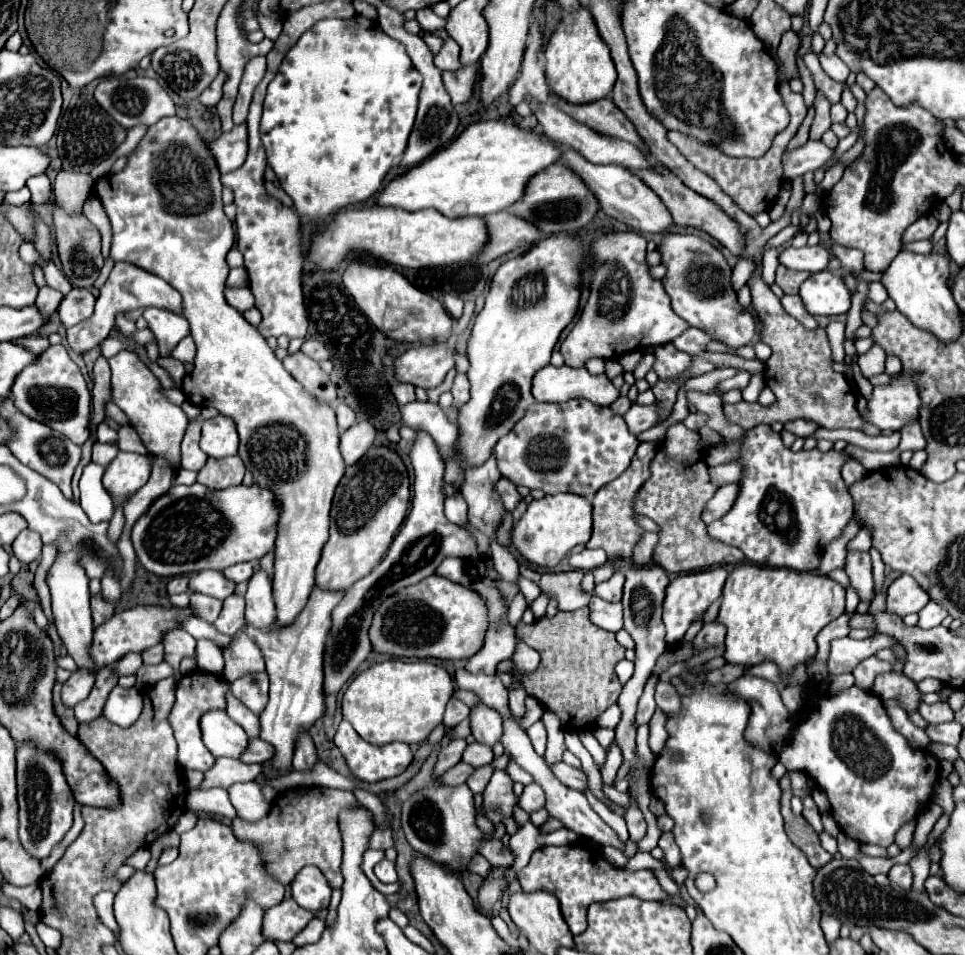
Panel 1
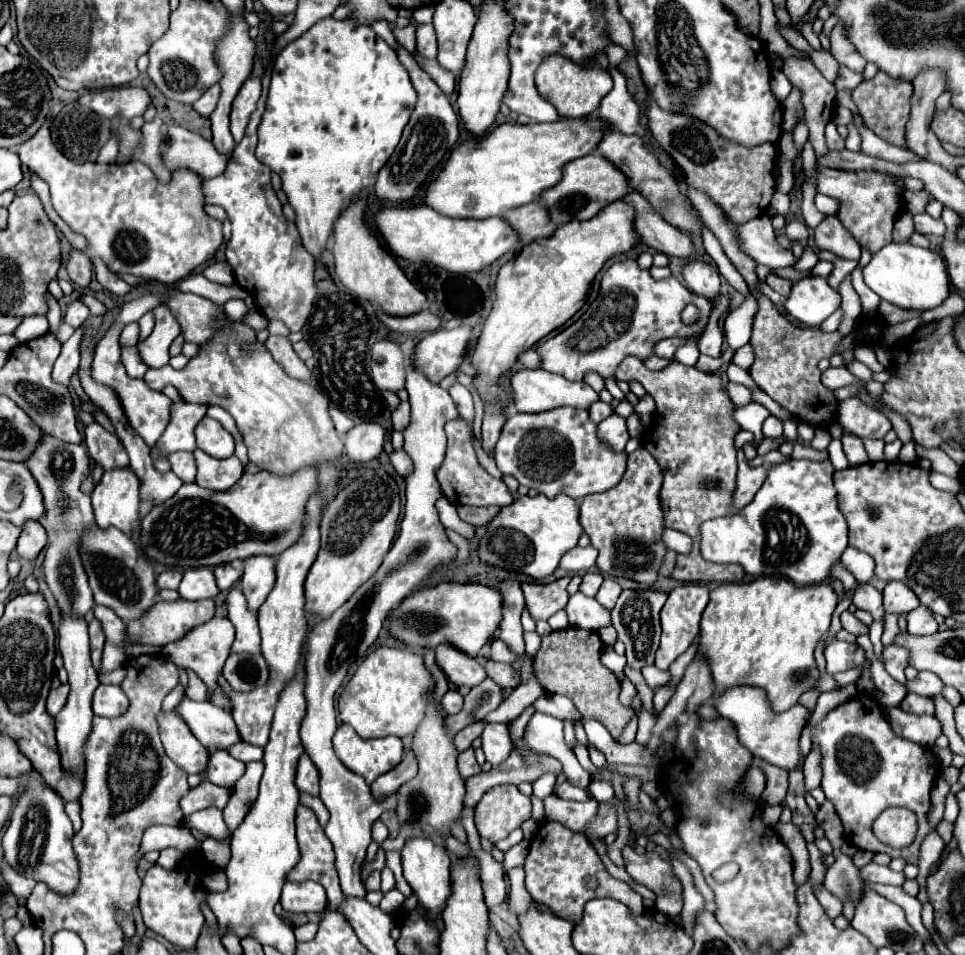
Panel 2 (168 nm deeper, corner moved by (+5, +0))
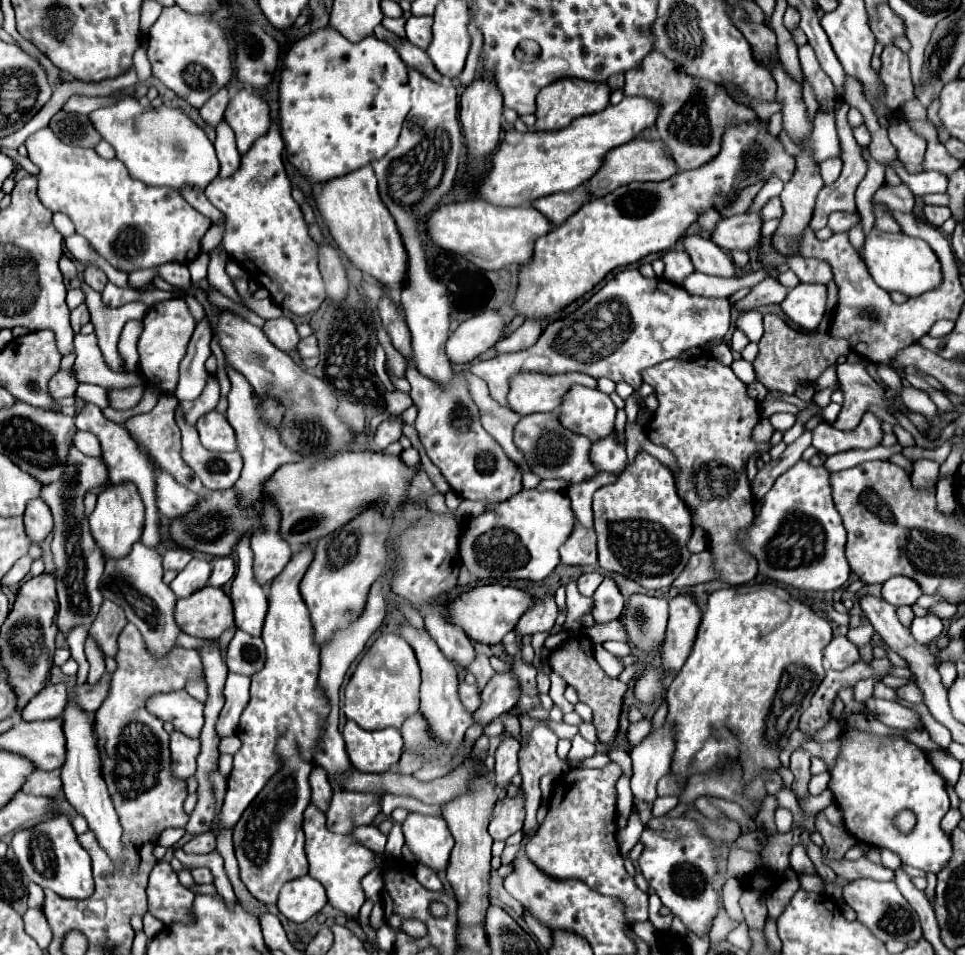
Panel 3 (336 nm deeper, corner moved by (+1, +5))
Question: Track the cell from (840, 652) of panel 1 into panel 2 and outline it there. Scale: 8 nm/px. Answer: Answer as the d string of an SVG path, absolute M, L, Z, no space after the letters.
M833 640L825 648L825 658L827 658L827 672L835 674L835 672L859 668L865 662L865 650L859 644Z

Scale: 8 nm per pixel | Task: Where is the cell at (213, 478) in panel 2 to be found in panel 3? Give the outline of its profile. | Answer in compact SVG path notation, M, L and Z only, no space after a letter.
M181 405L175 407L175 421L181 429L181 457L195 471L195 475L203 481L203 487L209 491L231 489L239 479L243 461L237 451L233 453L215 453L207 451L193 425L185 425L185 417L181 417Z

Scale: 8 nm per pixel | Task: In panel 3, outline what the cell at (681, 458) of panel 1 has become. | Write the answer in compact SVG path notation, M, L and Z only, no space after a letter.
M711 355L669 359L645 369L643 381L655 389L659 399L659 409L647 423L647 437L655 445L671 449L679 459L679 497L697 513L699 527L709 535L709 549L715 557L715 569L719 571L721 581L729 585L749 583L757 575L757 561L737 539L755 517L745 465L753 453L769 453L773 447L769 441L757 443L751 439L753 427L759 421L759 403L745 395L747 385L733 369Z

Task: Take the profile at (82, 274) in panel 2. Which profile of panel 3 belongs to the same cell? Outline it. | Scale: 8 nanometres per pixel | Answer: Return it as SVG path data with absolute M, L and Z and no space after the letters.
M85 267L85 271L83 271L83 281L91 287L91 289L95 289L95 291L103 291L105 289L105 285L107 285L107 275L101 271L101 269L97 269L97 267Z

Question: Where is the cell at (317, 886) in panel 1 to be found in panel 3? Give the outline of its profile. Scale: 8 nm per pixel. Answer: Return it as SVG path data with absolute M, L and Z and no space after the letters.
M305 875L295 881L285 883L277 899L277 909L289 921L305 923L309 917L317 915L325 903L327 903L327 895L321 883Z

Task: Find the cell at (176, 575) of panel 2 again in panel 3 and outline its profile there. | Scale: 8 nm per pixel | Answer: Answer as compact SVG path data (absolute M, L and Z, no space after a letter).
M171 547L165 551L163 555L163 567L165 569L175 569L181 571L189 561L191 561L191 551L189 549L181 549L181 547Z

